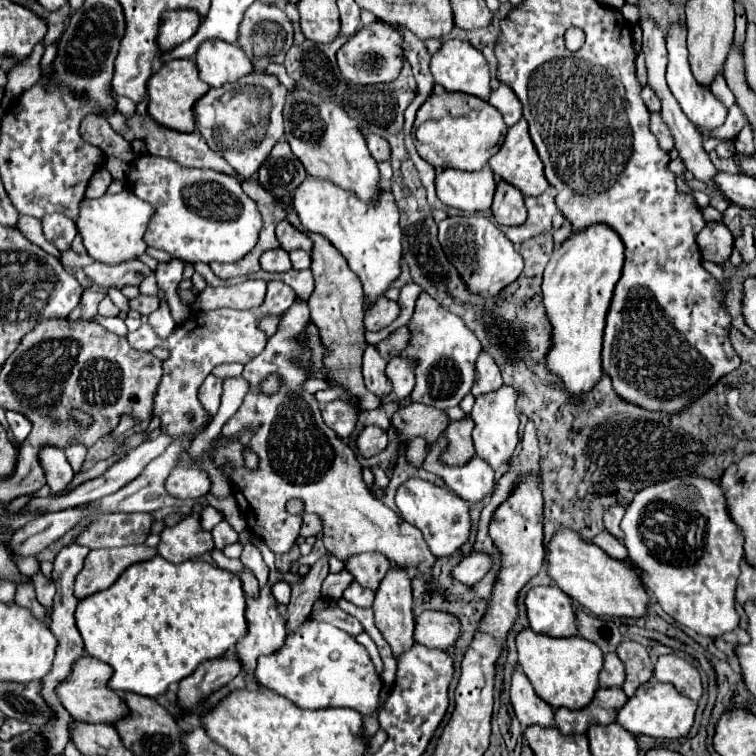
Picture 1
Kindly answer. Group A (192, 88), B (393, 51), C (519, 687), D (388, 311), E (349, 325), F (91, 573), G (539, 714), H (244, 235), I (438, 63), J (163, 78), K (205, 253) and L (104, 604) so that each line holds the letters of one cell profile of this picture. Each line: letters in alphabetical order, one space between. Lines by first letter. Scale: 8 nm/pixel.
A J
B
C G
D
E
F
H K
I
L

